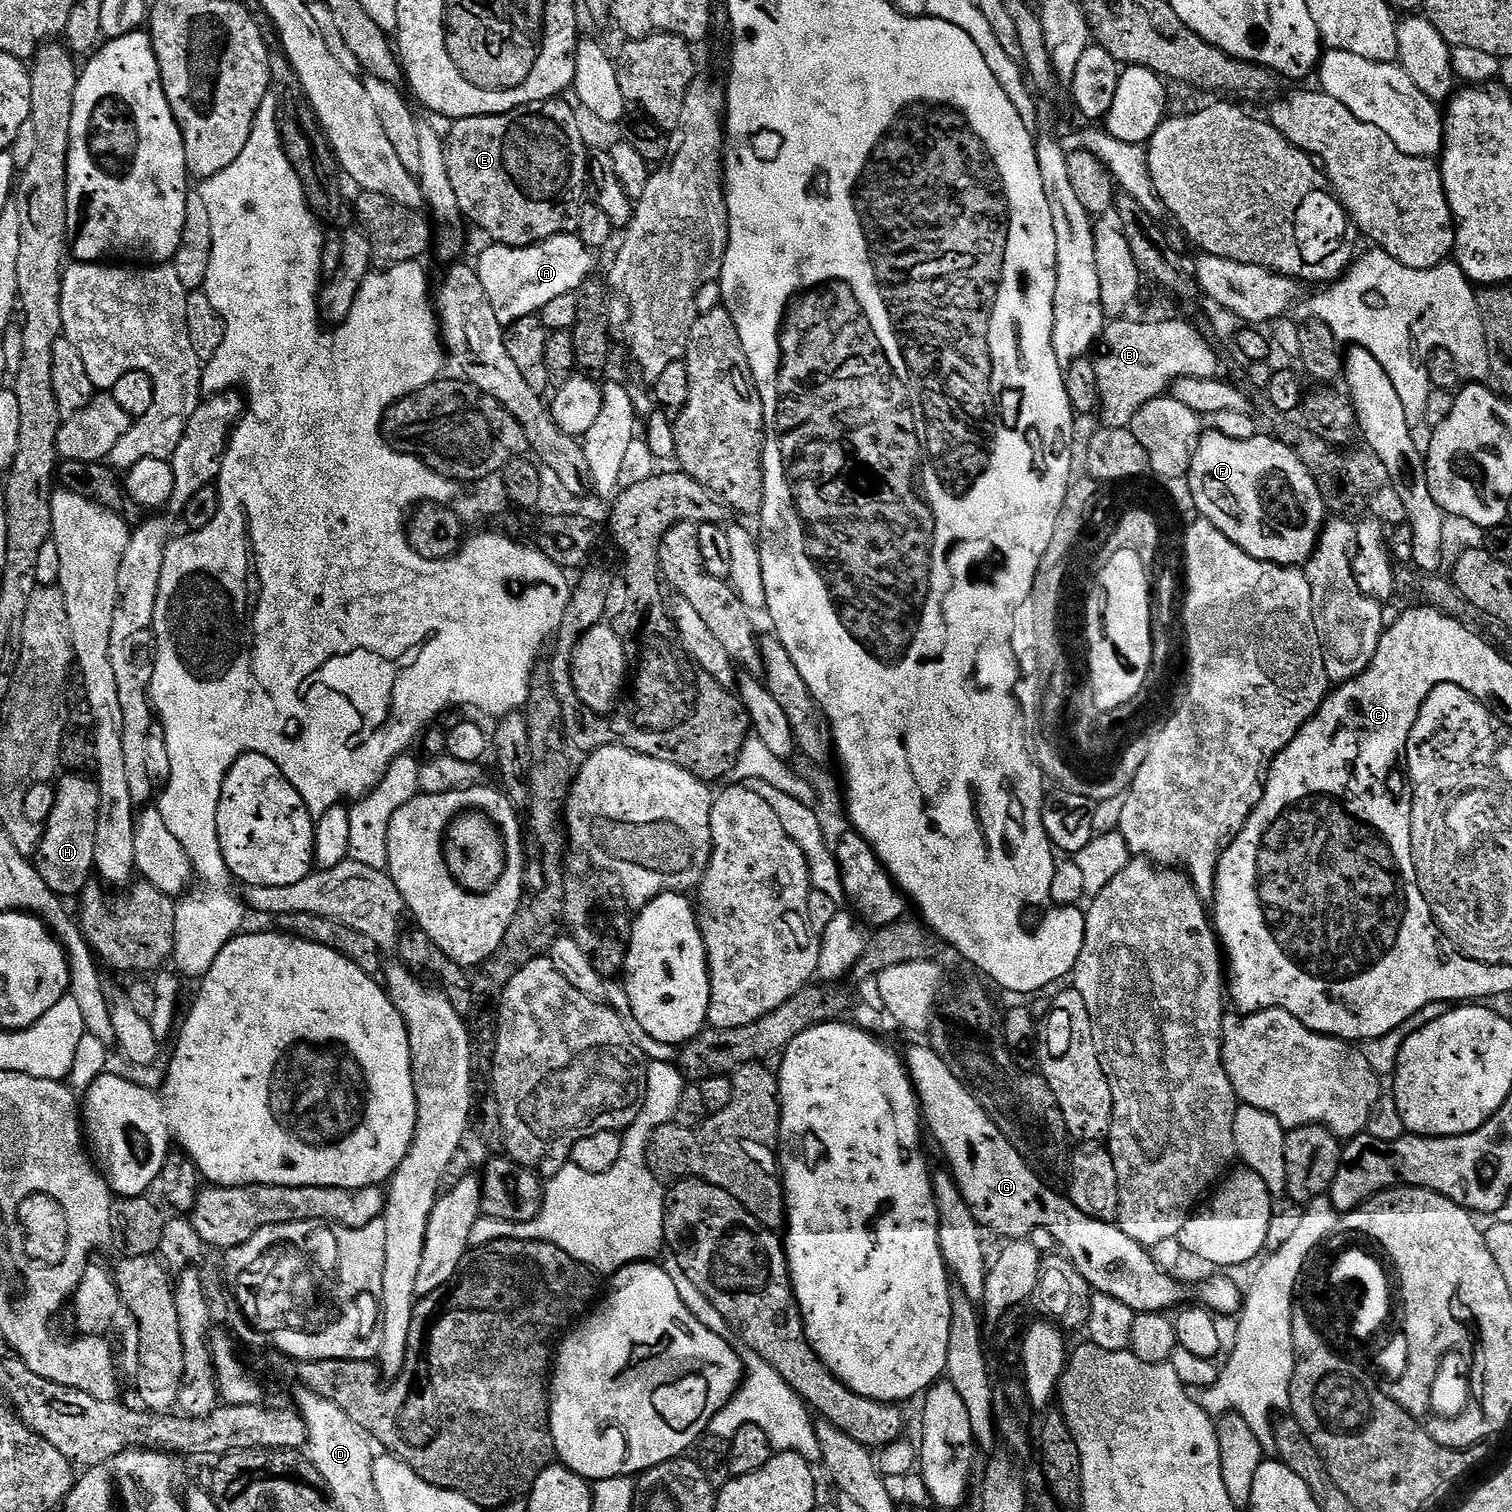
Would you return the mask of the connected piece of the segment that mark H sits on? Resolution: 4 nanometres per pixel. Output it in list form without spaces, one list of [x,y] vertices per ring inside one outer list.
[[[64,774],[59,777],[60,784],[55,785],[56,801],[50,810],[49,818],[42,825],[40,846],[34,853],[34,863],[38,874],[50,886],[50,890],[61,898],[79,897],[84,887],[94,876],[94,846],[95,826],[98,825],[99,786],[95,779],[88,774]]]

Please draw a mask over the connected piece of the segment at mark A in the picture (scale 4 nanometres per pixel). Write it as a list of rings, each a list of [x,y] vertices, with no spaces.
[[[576,234],[550,237],[525,248],[511,248],[500,243],[490,247],[481,254],[478,271],[482,290],[486,290],[486,298],[490,298],[498,322],[505,326],[537,315],[553,298],[575,293],[576,288],[593,275],[593,249],[585,246]]]

